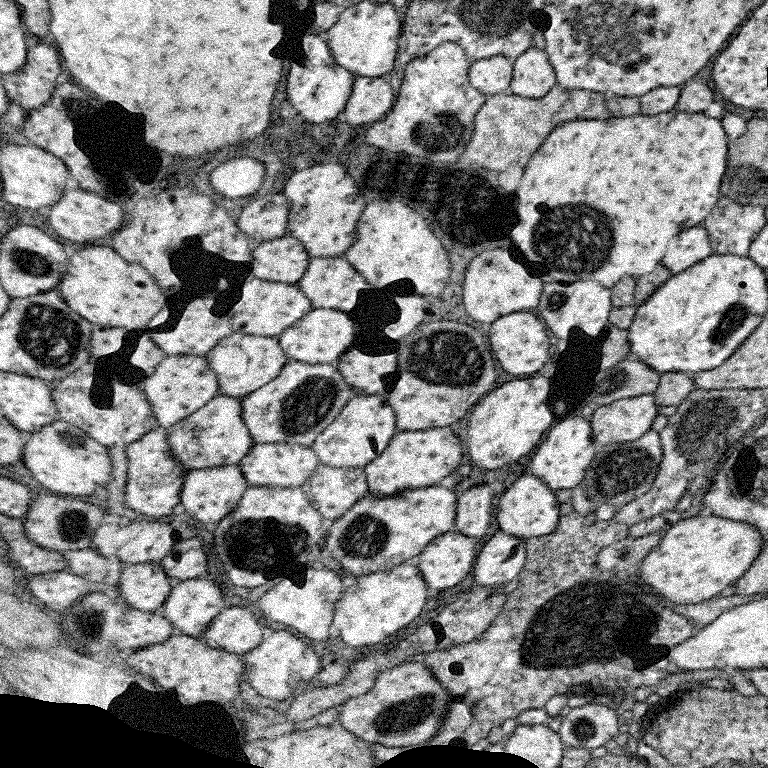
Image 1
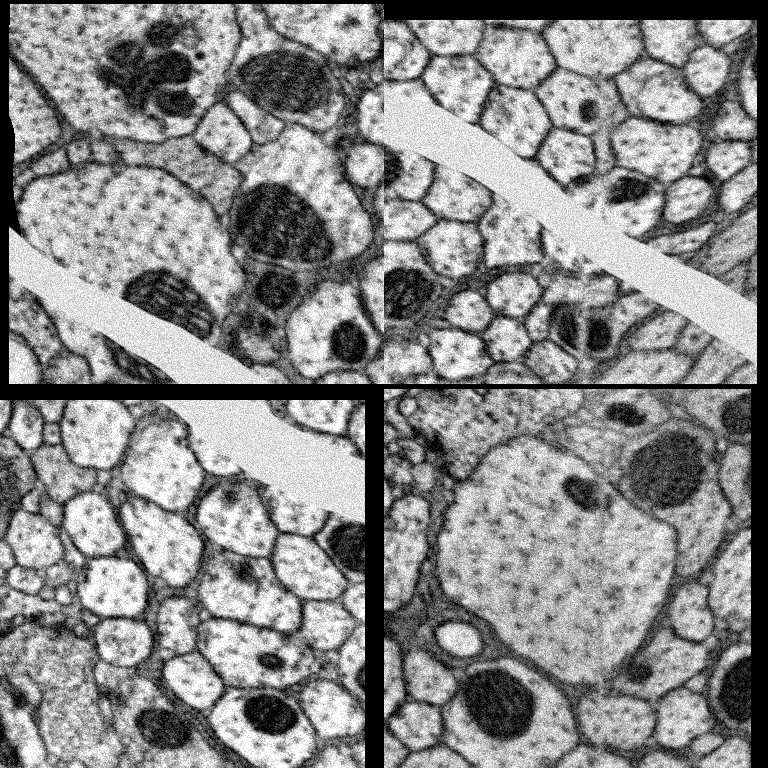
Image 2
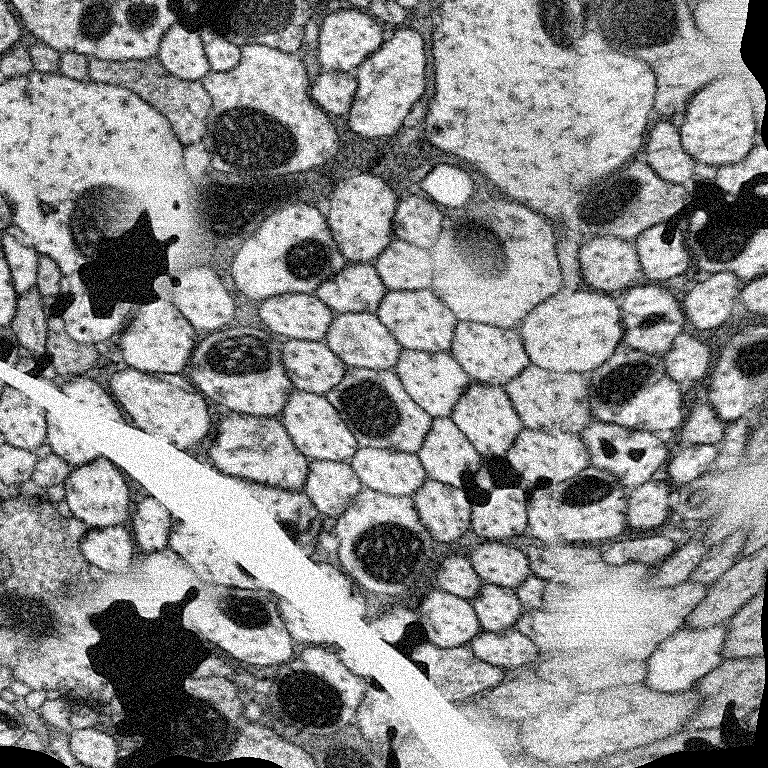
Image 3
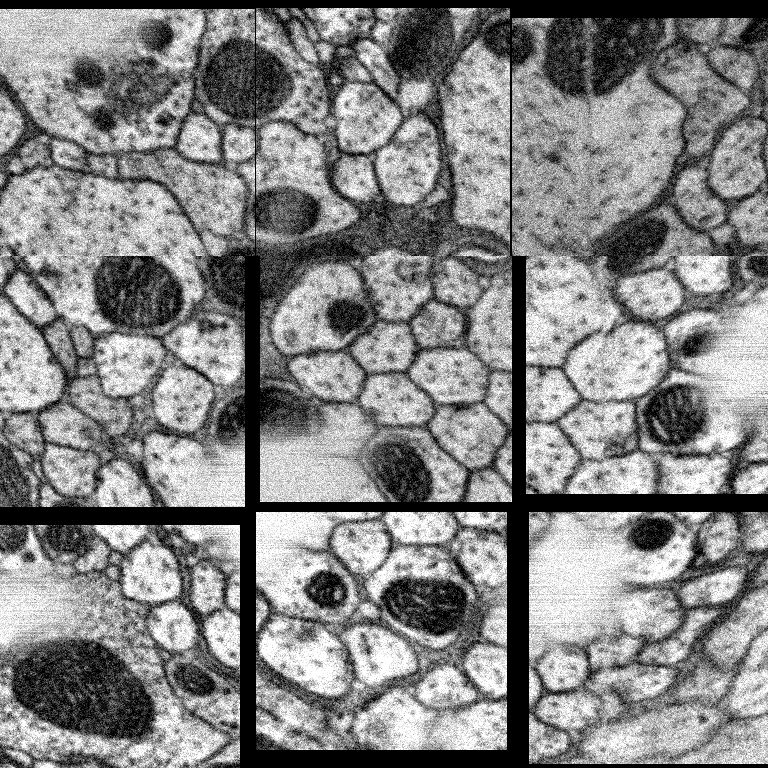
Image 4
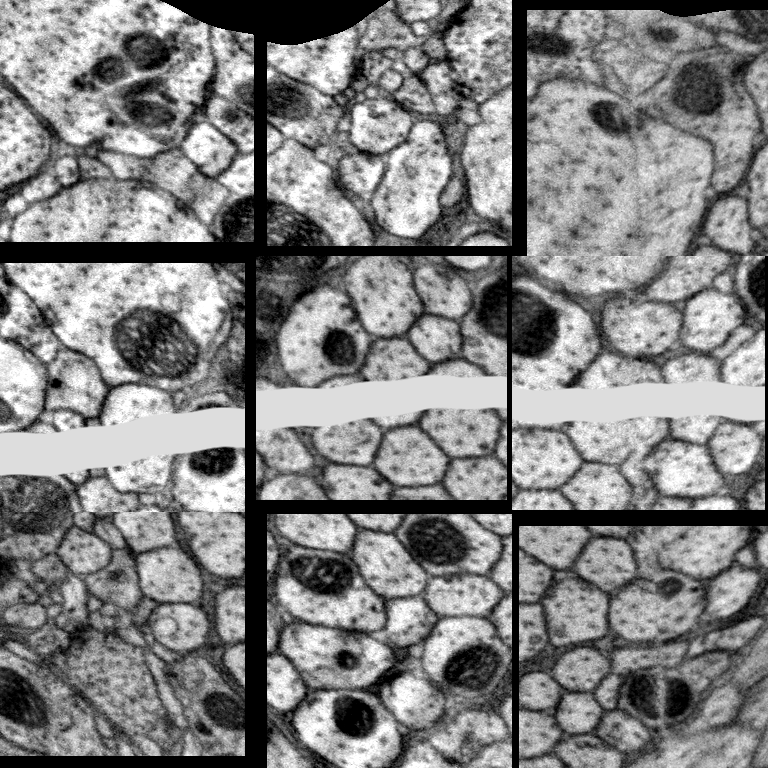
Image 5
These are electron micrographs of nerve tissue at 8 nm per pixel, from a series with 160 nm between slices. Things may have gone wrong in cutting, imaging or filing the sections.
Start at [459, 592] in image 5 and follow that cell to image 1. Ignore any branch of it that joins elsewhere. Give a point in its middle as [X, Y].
[278, 464]

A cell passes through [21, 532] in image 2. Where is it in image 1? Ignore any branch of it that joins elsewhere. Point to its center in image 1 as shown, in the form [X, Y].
[624, 421]

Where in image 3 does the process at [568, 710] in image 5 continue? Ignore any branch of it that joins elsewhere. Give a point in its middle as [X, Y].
[497, 609]

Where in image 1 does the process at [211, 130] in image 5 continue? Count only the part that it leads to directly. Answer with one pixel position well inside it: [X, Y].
[532, 76]

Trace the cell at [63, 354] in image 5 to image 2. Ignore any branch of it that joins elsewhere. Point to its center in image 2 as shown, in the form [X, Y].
[69, 374]

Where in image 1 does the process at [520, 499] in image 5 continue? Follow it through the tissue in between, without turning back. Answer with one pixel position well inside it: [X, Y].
[183, 384]

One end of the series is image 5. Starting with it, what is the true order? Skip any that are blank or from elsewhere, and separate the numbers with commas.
5, 2, 3, 4, 1

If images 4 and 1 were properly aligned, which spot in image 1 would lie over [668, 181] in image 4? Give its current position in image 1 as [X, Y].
[69, 68]

